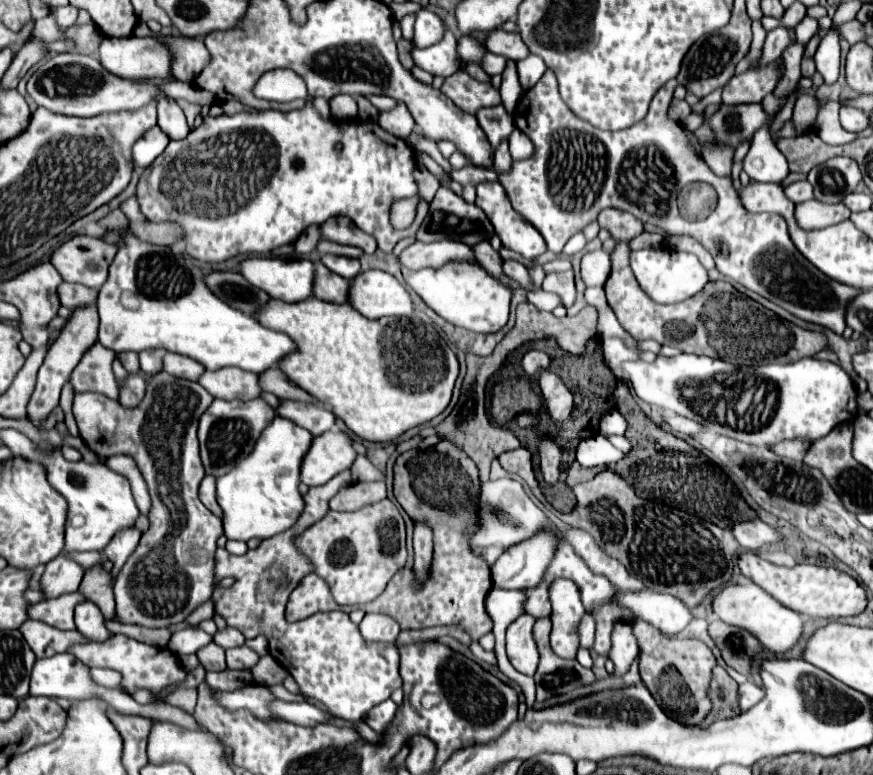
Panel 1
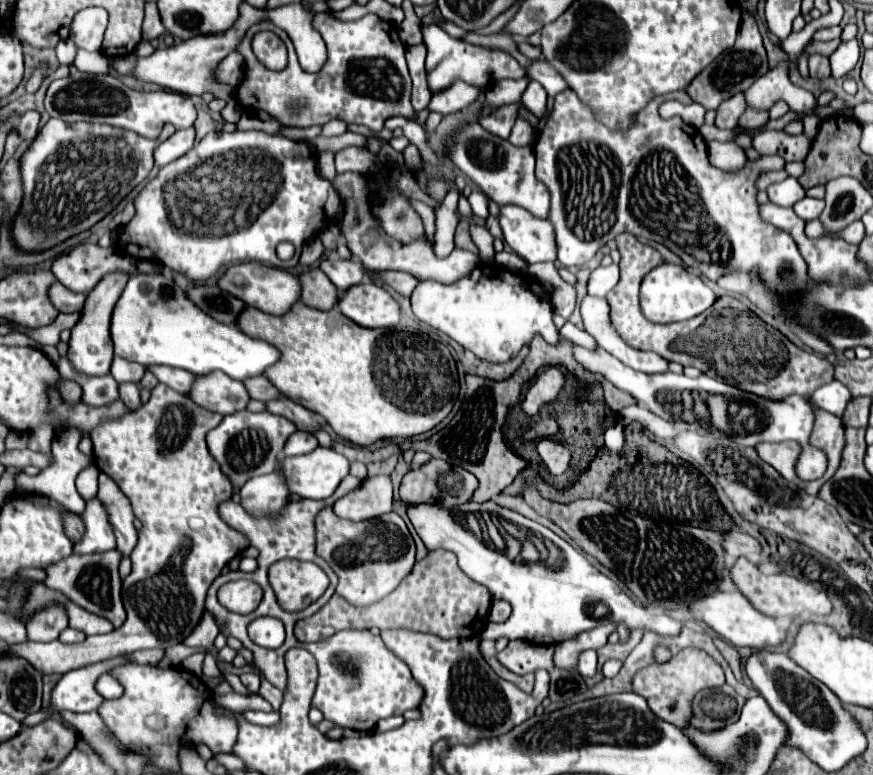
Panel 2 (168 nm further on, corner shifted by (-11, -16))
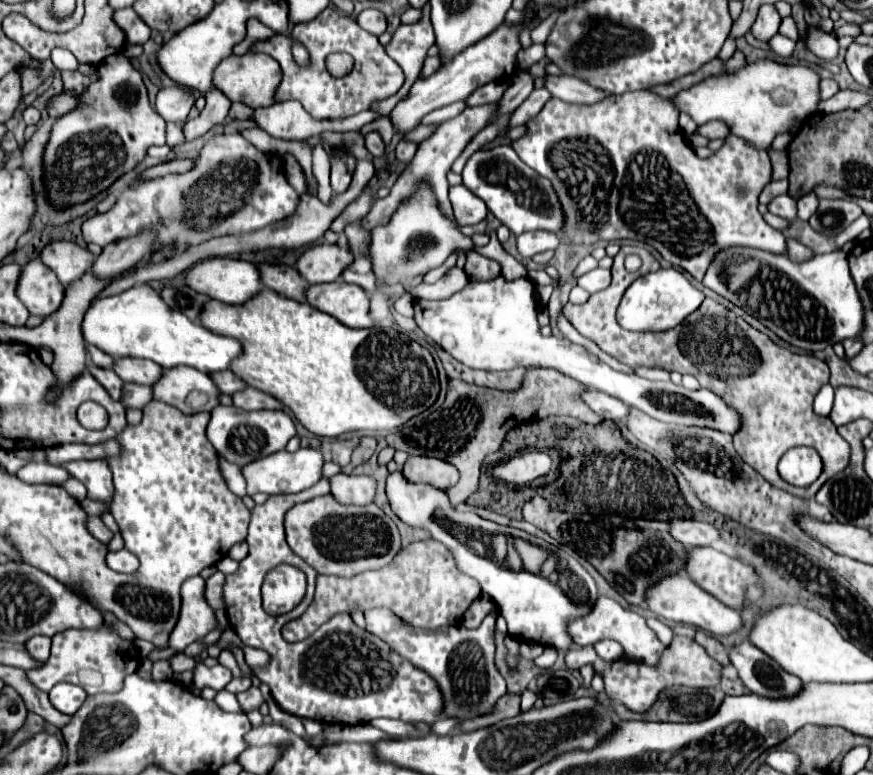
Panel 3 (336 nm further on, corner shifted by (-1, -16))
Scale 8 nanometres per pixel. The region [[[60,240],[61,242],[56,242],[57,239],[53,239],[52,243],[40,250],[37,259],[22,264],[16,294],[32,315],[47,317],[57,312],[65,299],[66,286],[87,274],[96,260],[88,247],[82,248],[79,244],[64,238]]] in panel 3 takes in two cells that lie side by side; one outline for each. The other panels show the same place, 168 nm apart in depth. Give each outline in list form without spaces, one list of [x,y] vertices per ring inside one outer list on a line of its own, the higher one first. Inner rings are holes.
[[[64,238],[60,240],[61,242],[56,242],[57,239],[53,239],[52,243],[44,246],[38,259],[49,271],[53,271],[62,286],[66,287],[87,274],[96,258],[89,252],[88,247],[82,248],[79,244]]]
[[[40,259],[23,262],[16,294],[30,314],[47,317],[57,312],[65,299],[65,289]]]

